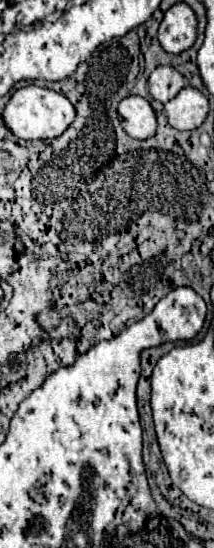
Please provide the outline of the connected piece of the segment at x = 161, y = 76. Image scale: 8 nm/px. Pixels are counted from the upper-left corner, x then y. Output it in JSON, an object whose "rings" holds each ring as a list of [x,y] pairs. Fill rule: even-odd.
{"rings":[[[158,66],[148,78],[148,92],[158,102],[172,100],[184,88],[184,76],[172,66]]]}

